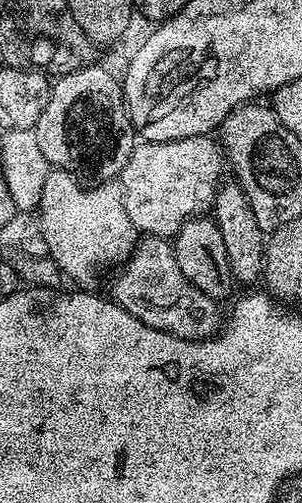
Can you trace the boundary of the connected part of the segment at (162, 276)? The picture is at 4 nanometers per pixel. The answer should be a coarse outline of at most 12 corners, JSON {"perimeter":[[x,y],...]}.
{"perimeter":[[140,239],[112,299],[149,327],[204,340],[218,303],[168,239]]}

